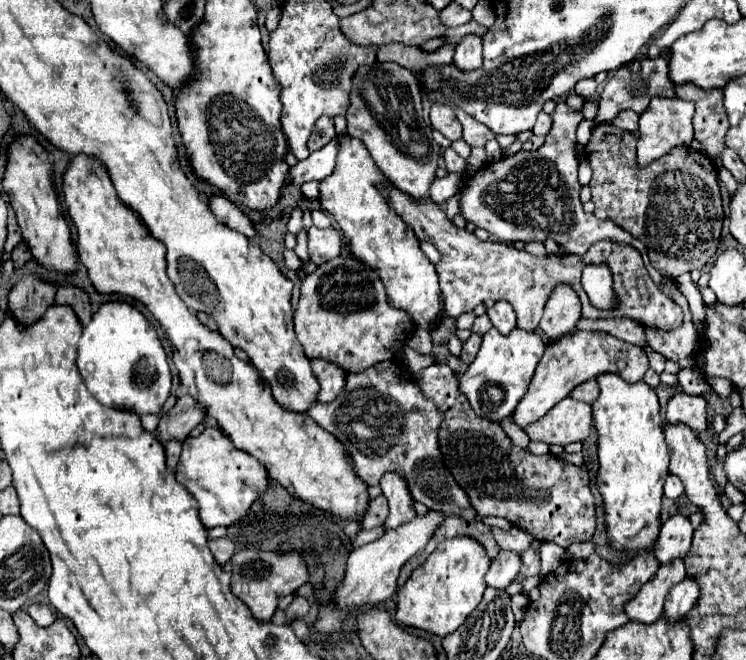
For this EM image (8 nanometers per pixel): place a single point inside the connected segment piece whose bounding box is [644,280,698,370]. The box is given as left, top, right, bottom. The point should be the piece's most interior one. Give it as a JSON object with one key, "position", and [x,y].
{"position":[680,345]}

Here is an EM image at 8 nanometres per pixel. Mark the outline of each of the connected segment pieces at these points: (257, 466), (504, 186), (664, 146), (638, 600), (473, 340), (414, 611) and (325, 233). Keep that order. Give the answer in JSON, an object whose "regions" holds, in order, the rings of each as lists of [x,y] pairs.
{"regions":[[[[208,426],[200,436],[182,444],[176,480],[198,500],[200,522],[204,528],[230,526],[246,516],[250,506],[266,494],[270,478],[266,468],[248,452],[238,450],[218,426]]],[[[558,100],[551,113],[552,128],[546,142],[534,152],[518,152],[506,156],[498,162],[488,164],[474,176],[468,176],[466,192],[462,196],[460,214],[474,222],[474,226],[488,230],[498,240],[504,242],[546,242],[552,238],[556,244],[564,246],[568,254],[584,254],[594,242],[610,240],[634,246],[644,256],[645,267],[658,288],[670,278],[664,278],[651,266],[648,250],[640,240],[634,240],[622,228],[610,220],[598,220],[594,214],[586,214],[580,202],[580,182],[578,182],[578,158],[576,158],[576,128],[584,120],[582,110],[570,108],[566,100]]],[[[660,98],[652,100],[648,110],[640,114],[640,138],[638,138],[638,168],[646,168],[650,162],[658,160],[660,156],[672,152],[678,146],[690,146],[694,140],[694,104],[680,100],[680,98]]],[[[674,560],[672,564],[660,566],[656,576],[648,580],[630,602],[626,602],[624,610],[628,612],[628,618],[642,624],[656,622],[662,616],[662,604],[666,594],[670,592],[672,586],[676,586],[684,578],[686,570],[682,560]]],[[[472,334],[472,336],[464,342],[464,348],[462,348],[460,360],[462,360],[464,364],[470,364],[470,362],[476,358],[476,354],[478,354],[480,344],[482,344],[482,336],[480,336],[480,334]]],[[[458,536],[440,542],[428,560],[410,574],[404,586],[398,588],[396,620],[408,628],[426,630],[440,638],[448,636],[464,624],[468,614],[480,604],[482,592],[486,590],[484,576],[488,568],[490,558],[474,538]]],[[[316,226],[308,228],[308,252],[314,264],[324,264],[340,256],[340,234],[336,228],[320,230]]]]}

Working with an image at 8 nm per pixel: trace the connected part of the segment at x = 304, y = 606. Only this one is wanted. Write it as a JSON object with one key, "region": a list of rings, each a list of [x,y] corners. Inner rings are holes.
{"region":[[[296,596],[294,598],[294,602],[288,606],[288,610],[286,610],[286,618],[290,620],[290,618],[302,618],[302,616],[306,616],[306,612],[310,610],[310,602],[306,600],[306,598],[302,598],[302,596]]]}

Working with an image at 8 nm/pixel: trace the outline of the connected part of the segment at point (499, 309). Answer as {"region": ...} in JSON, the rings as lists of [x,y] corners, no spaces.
{"region":[[[496,302],[492,308],[488,308],[488,318],[492,320],[494,328],[500,330],[504,336],[510,334],[516,328],[516,316],[514,308],[508,302]]]}

